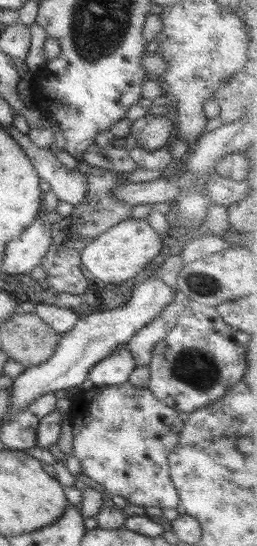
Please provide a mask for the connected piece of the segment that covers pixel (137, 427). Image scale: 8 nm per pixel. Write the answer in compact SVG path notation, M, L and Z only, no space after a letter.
M129 381L115 386L94 385L90 390L80 390L70 402L68 416L73 427L73 454L80 460L82 473L101 484L112 496L122 496L131 504L177 508L180 496L170 475L168 458L184 427L178 410L161 402L149 388L136 387Z

